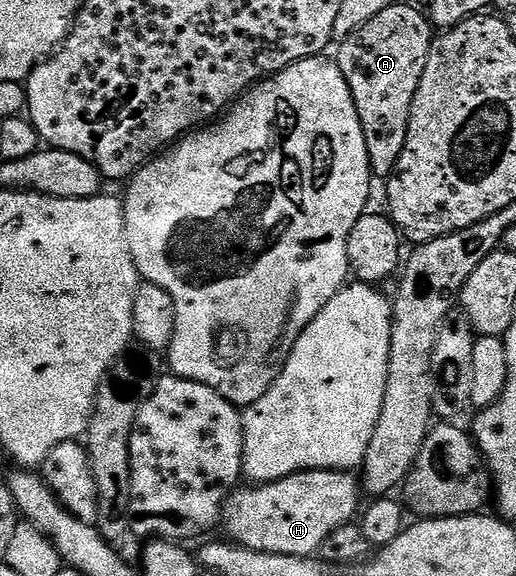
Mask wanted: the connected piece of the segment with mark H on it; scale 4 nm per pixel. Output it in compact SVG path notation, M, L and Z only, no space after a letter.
M313 468L268 484L240 487L228 496L225 505L225 524L227 520L227 532L231 535L228 537L249 550L314 557L325 538L337 526L352 523L360 511L361 484L351 476L354 475L347 470Z

